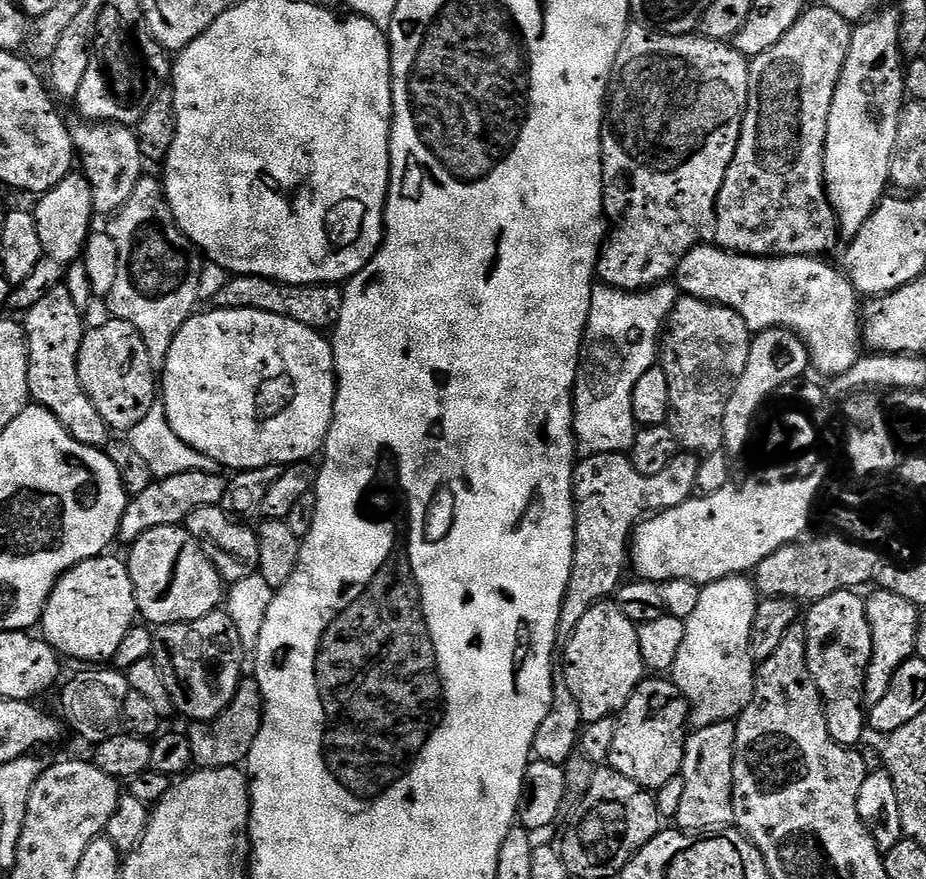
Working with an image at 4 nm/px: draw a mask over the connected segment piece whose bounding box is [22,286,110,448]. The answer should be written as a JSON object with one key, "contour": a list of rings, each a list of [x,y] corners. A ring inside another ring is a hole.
{"contour":[[[65,286],[50,290],[46,298],[42,298],[23,317],[24,334],[28,337],[28,395],[39,407],[50,410],[54,418],[74,437],[91,448],[100,448],[108,440],[110,429],[102,414],[94,410],[94,402],[84,393],[82,382],[78,378],[78,350],[86,331],[86,323],[82,317],[82,309],[70,298],[70,291]]]}

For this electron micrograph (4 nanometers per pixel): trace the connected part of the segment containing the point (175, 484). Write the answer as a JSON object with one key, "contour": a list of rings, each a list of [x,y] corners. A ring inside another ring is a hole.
{"contour":[[[208,470],[174,474],[173,477],[157,479],[149,488],[144,488],[136,497],[129,499],[124,505],[124,513],[120,519],[119,539],[130,546],[142,534],[162,526],[183,525],[187,516],[199,507],[219,505],[225,489],[225,477],[215,476]]]}

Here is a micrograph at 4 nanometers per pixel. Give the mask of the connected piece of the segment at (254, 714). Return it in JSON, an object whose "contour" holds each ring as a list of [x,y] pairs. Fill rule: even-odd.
{"contour":[[[254,678],[241,679],[234,698],[222,710],[222,714],[211,722],[192,722],[187,725],[186,735],[192,751],[192,763],[197,769],[201,768],[234,768],[243,765],[248,759],[254,746],[254,738],[258,738],[260,719],[264,716],[264,700],[260,697],[260,687]]]}

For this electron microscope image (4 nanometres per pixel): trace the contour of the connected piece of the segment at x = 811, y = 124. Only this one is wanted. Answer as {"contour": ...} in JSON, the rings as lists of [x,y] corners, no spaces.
{"contour":[[[819,6],[805,7],[804,13],[786,30],[786,34],[770,50],[751,57],[748,73],[748,105],[742,122],[742,134],[738,138],[738,146],[734,150],[734,158],[726,170],[726,178],[722,182],[722,190],[716,199],[716,235],[715,243],[728,252],[741,252],[743,256],[814,256],[823,257],[838,241],[838,225],[836,211],[828,196],[824,193],[824,147],[826,146],[826,130],[830,118],[830,106],[834,102],[834,90],[840,81],[842,70],[846,66],[846,58],[850,54],[853,25],[842,14],[834,14],[834,10]]]}

